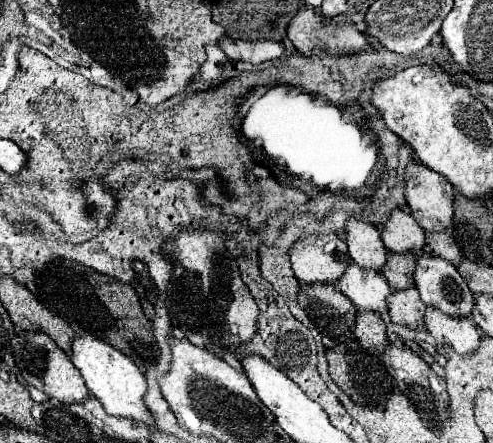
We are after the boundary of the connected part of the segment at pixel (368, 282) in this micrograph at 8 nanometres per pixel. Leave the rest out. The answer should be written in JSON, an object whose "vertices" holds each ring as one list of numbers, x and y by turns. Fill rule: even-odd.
{"vertices":[[349,265,343,279,337,283,339,291,351,299,355,309,359,311,387,311,387,297,391,295,387,279,371,269,363,269,359,265]]}

